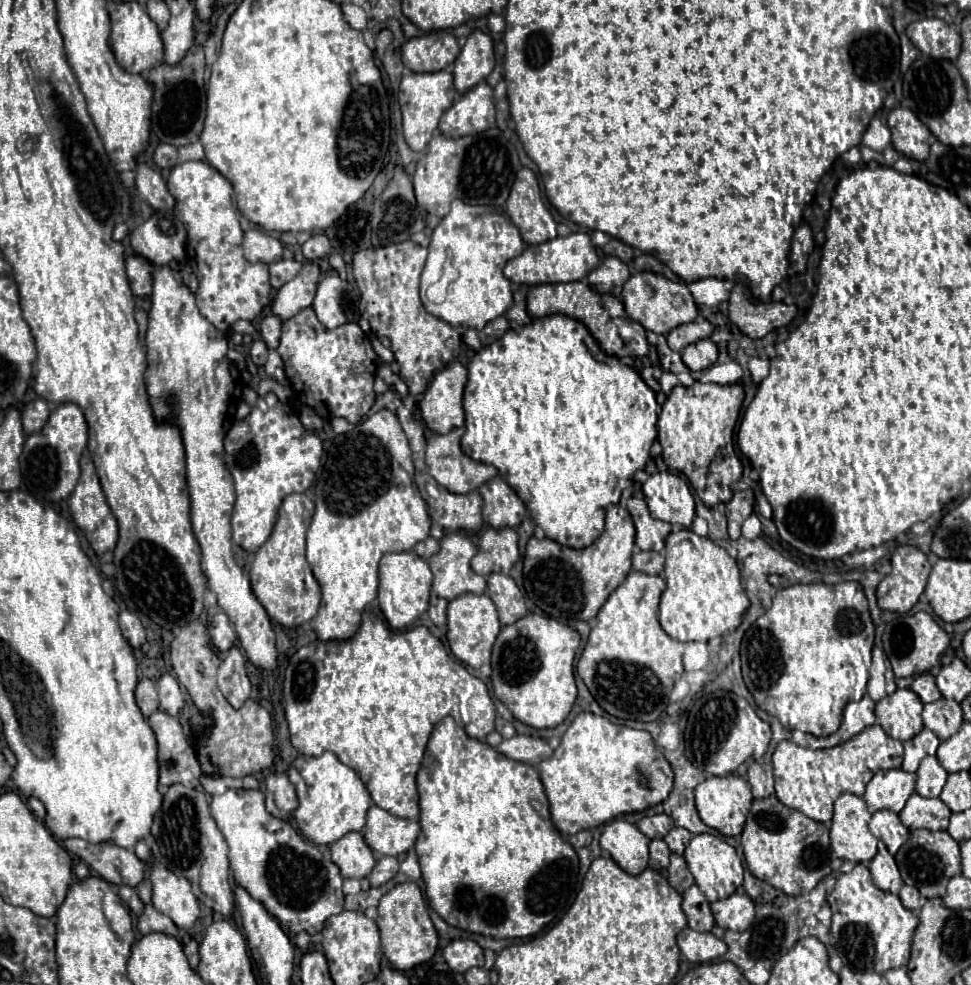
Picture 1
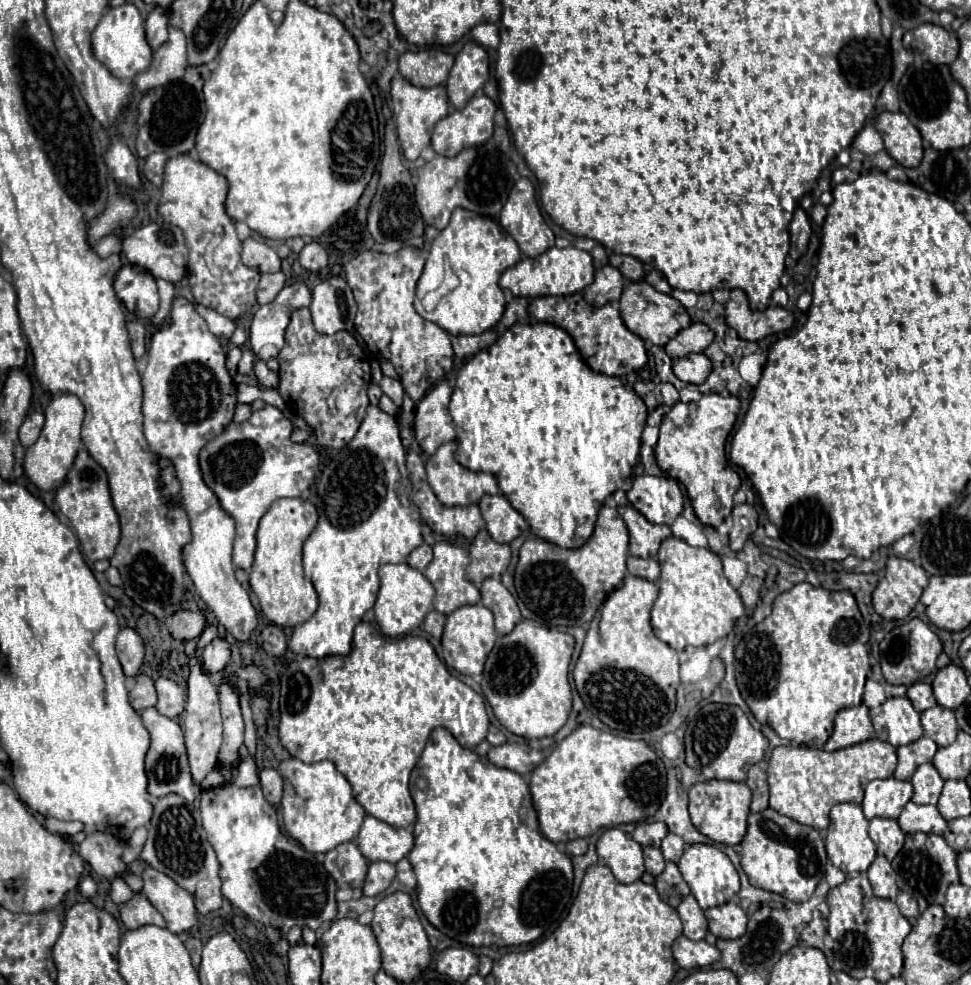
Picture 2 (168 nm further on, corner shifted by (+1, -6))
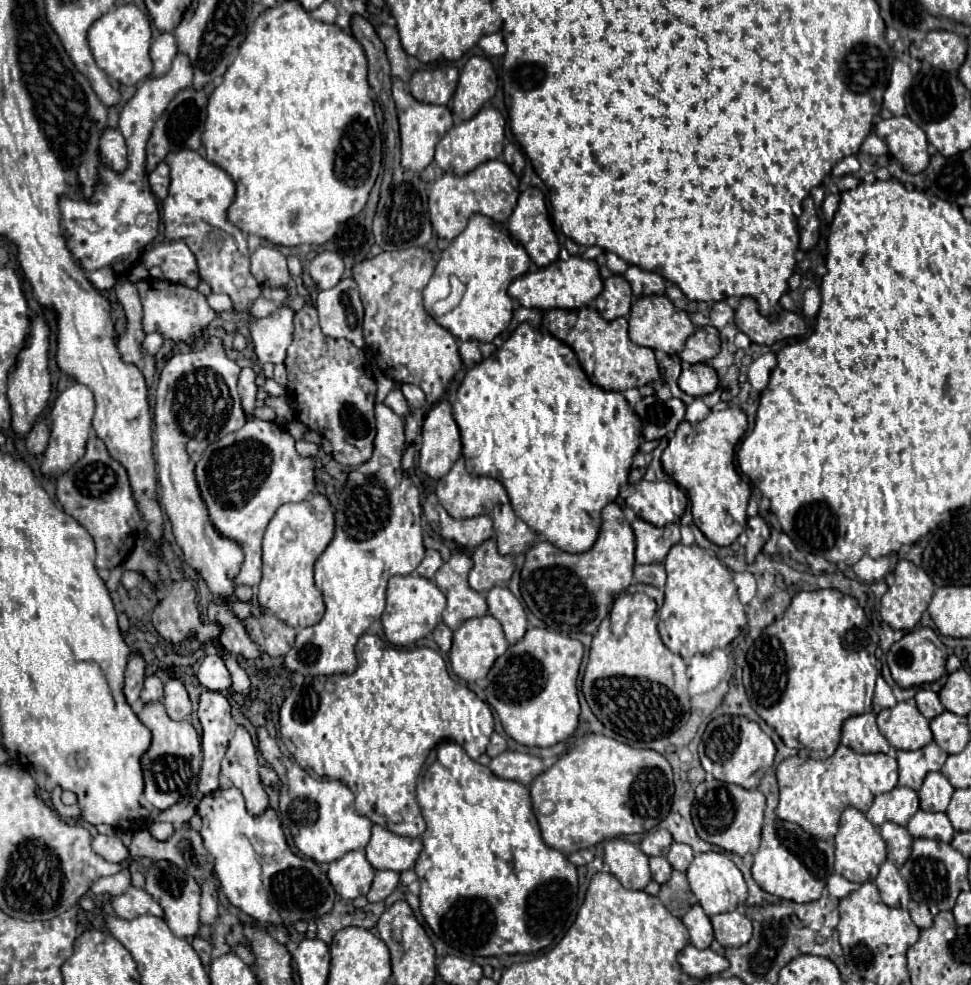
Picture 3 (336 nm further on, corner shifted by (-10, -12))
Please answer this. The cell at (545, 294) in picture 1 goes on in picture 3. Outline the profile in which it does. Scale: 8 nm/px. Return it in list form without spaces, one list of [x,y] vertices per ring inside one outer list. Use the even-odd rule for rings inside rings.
[[[584,306],[578,310],[562,310],[554,308],[544,314],[544,326],[552,336],[560,338],[568,346],[574,348],[586,376],[592,384],[604,390],[624,392],[628,388],[640,388],[660,376],[658,362],[654,358],[652,348],[640,348],[628,338],[628,320],[616,318],[612,322],[604,320],[594,306]]]

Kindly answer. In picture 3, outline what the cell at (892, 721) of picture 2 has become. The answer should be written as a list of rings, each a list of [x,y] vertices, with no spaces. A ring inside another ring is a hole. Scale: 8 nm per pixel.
[[[898,702],[894,708],[882,710],[876,721],[882,736],[896,750],[920,750],[932,742],[930,724],[914,702]]]

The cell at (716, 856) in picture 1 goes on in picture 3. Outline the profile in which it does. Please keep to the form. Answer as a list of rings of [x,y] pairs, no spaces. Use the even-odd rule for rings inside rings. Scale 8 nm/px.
[[[704,852],[696,854],[692,864],[686,870],[690,888],[694,896],[698,898],[700,906],[708,916],[716,916],[722,912],[732,912],[737,909],[738,904],[746,902],[748,898],[748,886],[744,882],[742,872],[736,868],[736,864],[722,852]]]

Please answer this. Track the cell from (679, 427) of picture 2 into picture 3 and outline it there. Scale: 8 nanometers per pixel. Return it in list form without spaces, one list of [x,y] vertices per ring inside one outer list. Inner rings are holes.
[[[728,406],[724,410],[710,410],[710,414],[700,422],[680,422],[674,438],[662,452],[664,472],[690,496],[694,524],[718,546],[730,546],[746,526],[750,486],[740,478],[734,464],[736,444],[744,436],[746,426],[746,412],[740,408]]]

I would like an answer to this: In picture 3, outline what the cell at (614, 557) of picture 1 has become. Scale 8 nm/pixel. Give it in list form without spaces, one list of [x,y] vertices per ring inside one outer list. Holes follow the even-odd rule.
[[[612,502],[602,510],[600,536],[588,552],[570,554],[558,550],[550,542],[538,542],[526,552],[520,582],[522,598],[536,618],[562,634],[594,634],[608,616],[616,596],[632,584],[632,570],[636,564],[634,548],[632,526],[626,522],[622,508]]]

